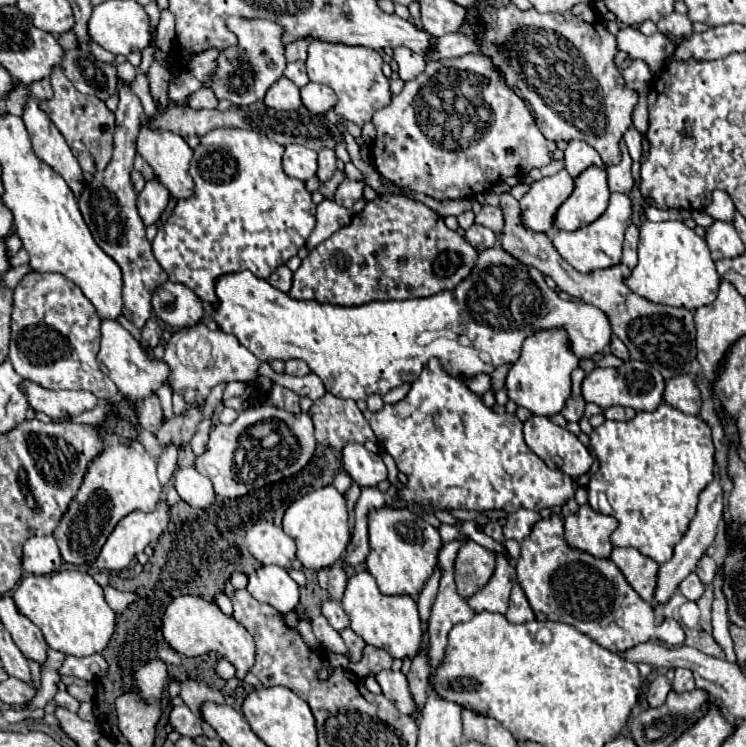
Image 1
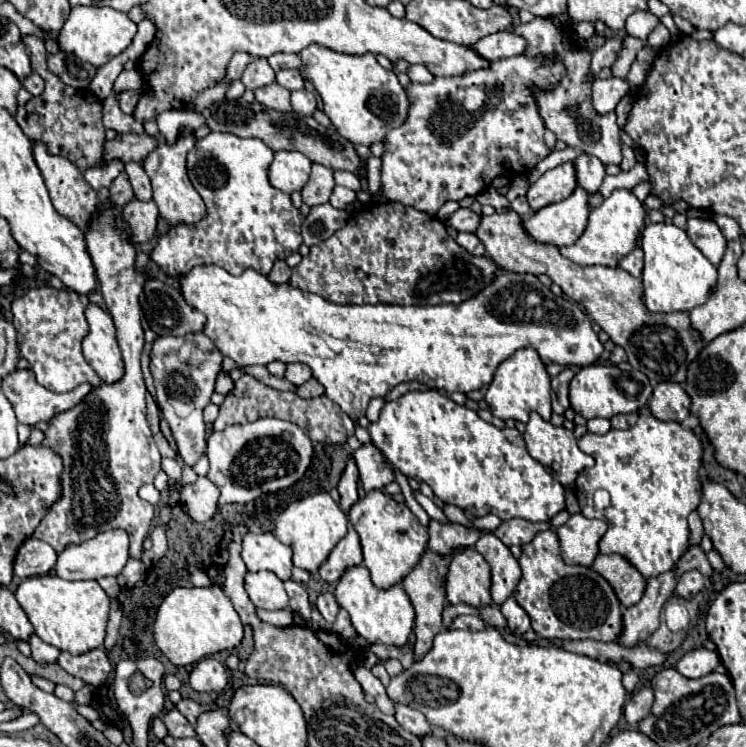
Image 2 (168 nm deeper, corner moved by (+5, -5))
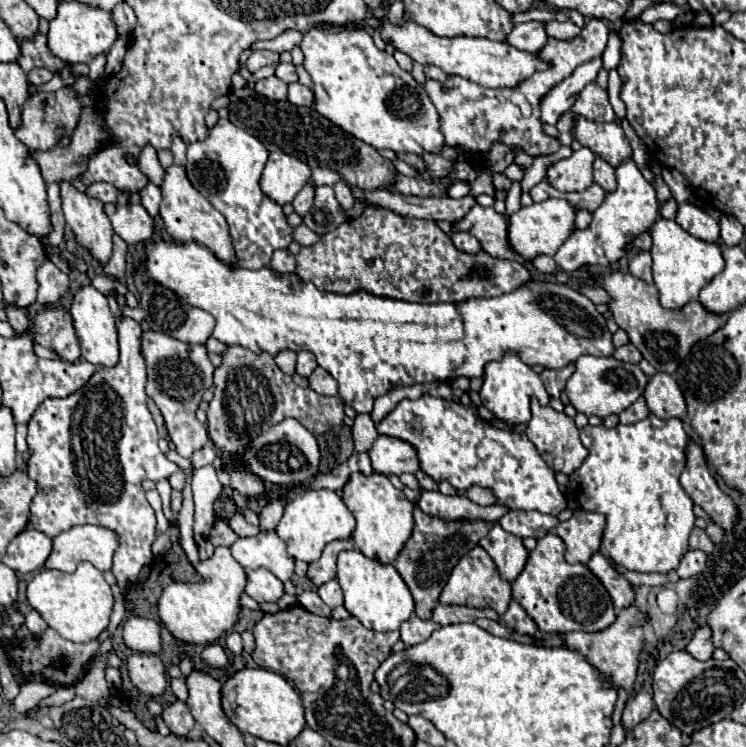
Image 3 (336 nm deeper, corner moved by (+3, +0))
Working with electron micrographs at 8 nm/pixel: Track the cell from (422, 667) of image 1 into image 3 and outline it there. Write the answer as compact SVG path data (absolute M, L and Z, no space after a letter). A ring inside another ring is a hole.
M419 508L413 512L415 516L415 528L401 550L401 554L395 560L395 568L409 586L413 598L415 598L415 614L421 620L431 620L431 614L439 602L441 590L449 580L451 570L459 562L461 556L465 556L471 548L477 546L481 536L487 536L489 528L493 524L483 524L483 522L443 522L439 518L423 514Z

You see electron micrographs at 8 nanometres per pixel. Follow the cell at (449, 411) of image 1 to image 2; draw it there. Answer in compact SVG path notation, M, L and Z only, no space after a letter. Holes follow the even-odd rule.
M435 389L409 391L407 395L385 403L379 421L369 425L369 435L373 445L377 445L389 463L405 477L429 483L441 501L469 509L469 513L475 517L493 513L501 519L521 517L527 521L549 521L553 515L565 509L563 485L527 453L523 435L517 429L497 429L491 423L481 421L475 411L457 405Z

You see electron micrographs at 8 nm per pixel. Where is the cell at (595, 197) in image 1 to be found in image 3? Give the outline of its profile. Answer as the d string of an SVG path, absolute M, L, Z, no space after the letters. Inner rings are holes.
M551 198L545 202L533 202L531 206L525 206L519 212L511 214L507 236L509 236L511 248L515 248L515 252L533 260L535 256L541 256L541 254L553 256L557 252L557 248L571 236L573 224L575 224L575 208L571 206L571 202Z

